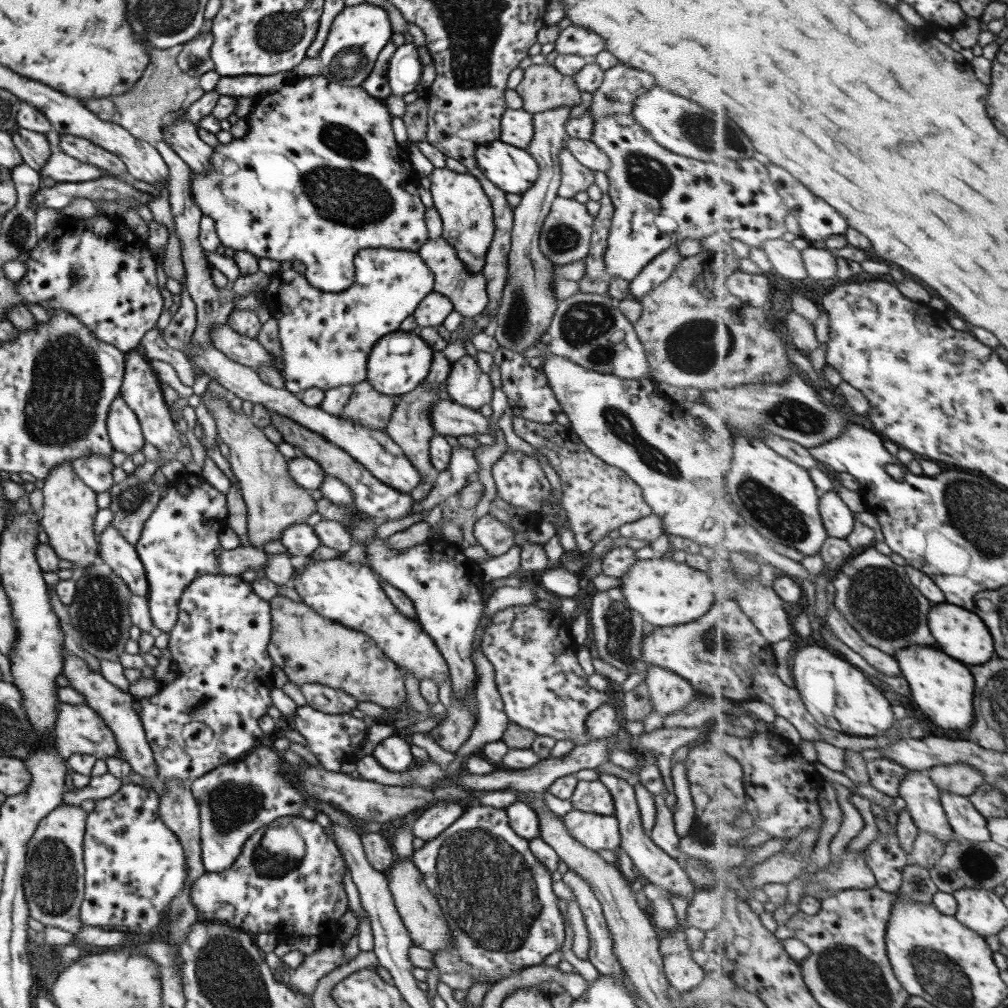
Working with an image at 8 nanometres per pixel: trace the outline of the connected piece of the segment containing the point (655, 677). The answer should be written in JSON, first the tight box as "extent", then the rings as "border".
{"extent":[646,665,697,717],"border":[[[648,665],[646,685],[652,699],[652,710],[658,711],[662,717],[672,714],[688,704],[696,697],[697,692],[692,689],[688,680],[678,676],[658,665]]]}

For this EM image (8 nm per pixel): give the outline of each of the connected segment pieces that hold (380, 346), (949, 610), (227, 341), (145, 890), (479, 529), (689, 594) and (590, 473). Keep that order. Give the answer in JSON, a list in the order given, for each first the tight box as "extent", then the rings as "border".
[{"extent":[366,329,434,395],"border":[[[399,329],[383,336],[370,351],[366,381],[376,389],[376,392],[385,395],[405,395],[427,378],[434,362],[433,356],[434,349],[420,335]]]},{"extent":[932,604,996,664],"border":[[[940,604],[932,610],[932,632],[936,632],[942,650],[946,650],[950,656],[956,656],[958,660],[964,660],[966,664],[986,664],[996,654],[994,636],[988,624],[976,612],[956,604]]]},{"extent":[212,323,274,370],"border":[[[228,323],[212,327],[212,346],[228,358],[257,370],[260,365],[272,367],[274,356],[256,340],[256,337],[236,332]]]},{"extent":[80,783,188,934],"border":[[[134,783],[122,784],[112,796],[95,801],[86,819],[83,840],[85,896],[80,906],[80,921],[88,926],[140,934],[160,928],[173,899],[185,890],[188,863],[180,839],[160,818],[158,793]]]},{"extent":[469,515,514,558],"border":[[[493,515],[482,516],[469,533],[492,557],[502,555],[505,558],[508,550],[514,546],[514,531]]]},{"extent":[619,558,714,628],"border":[[[671,558],[638,560],[620,580],[622,583],[619,588],[632,610],[638,610],[642,619],[650,622],[655,628],[692,623],[692,620],[706,614],[714,602],[714,586],[708,576],[686,564],[678,564]]]},{"extent":[512,415,653,555],"border":[[[514,415],[512,427],[516,436],[540,450],[542,456],[548,458],[548,464],[556,470],[562,484],[562,513],[568,517],[579,555],[591,555],[594,544],[608,536],[610,531],[653,513],[644,500],[640,486],[620,468],[598,458],[570,430],[570,425],[564,426],[556,421],[542,424]]]}]

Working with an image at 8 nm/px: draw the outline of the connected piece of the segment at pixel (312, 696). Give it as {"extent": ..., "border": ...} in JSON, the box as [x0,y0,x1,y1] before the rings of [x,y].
{"extent":[300,684,360,715],"border":[[[302,684],[300,692],[312,708],[332,715],[350,713],[360,702],[342,690],[322,684]]]}

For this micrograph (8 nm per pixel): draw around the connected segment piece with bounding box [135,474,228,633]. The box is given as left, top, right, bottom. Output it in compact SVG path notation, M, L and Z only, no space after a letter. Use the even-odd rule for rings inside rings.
M191 475L187 481L188 484L169 485L135 544L146 570L149 614L156 633L172 631L182 593L194 579L220 574L218 555L223 548L219 536L227 524L226 495L197 475Z

